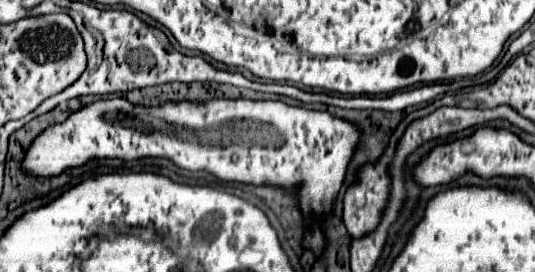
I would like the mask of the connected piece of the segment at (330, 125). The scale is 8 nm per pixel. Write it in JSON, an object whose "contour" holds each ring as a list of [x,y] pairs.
{"contour":[[[126,98],[102,100],[94,102],[74,114],[68,116],[62,124],[54,124],[46,132],[42,132],[34,144],[28,148],[24,158],[24,170],[42,178],[58,176],[64,168],[74,168],[90,158],[122,158],[136,160],[144,156],[160,156],[170,158],[174,164],[186,170],[208,170],[216,178],[226,182],[248,182],[248,184],[278,184],[284,188],[300,186],[300,208],[306,218],[316,212],[318,216],[330,212],[332,202],[342,186],[344,172],[352,152],[360,140],[360,132],[354,124],[334,118],[328,112],[316,112],[306,108],[286,106],[284,102],[274,100],[210,100],[202,104],[194,102],[166,102],[158,108],[132,106]]]}

